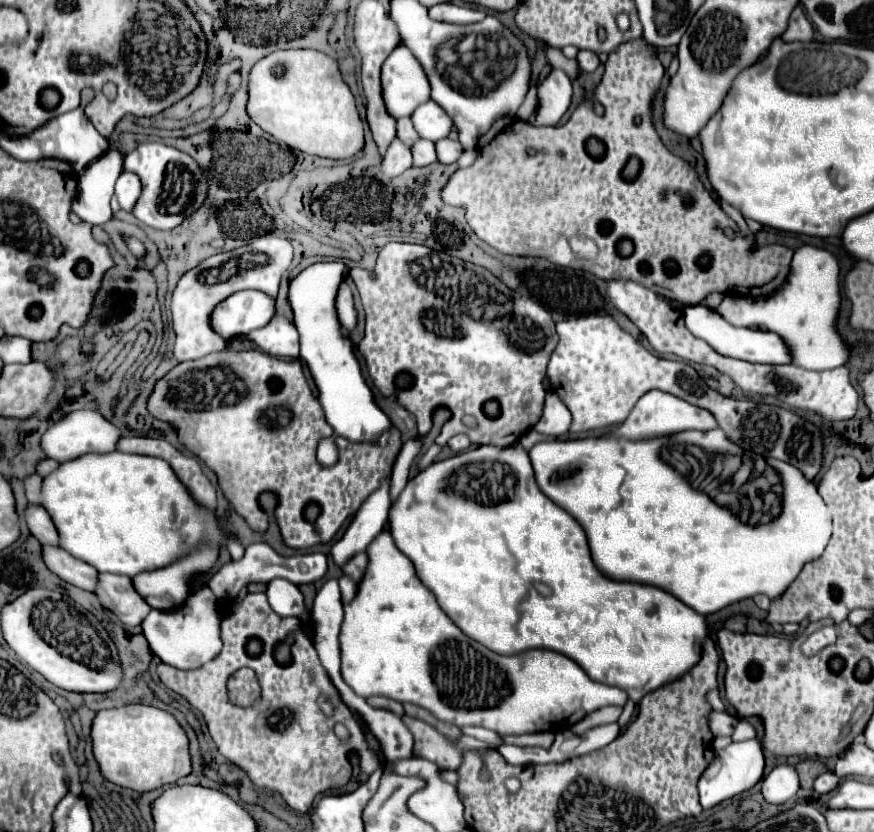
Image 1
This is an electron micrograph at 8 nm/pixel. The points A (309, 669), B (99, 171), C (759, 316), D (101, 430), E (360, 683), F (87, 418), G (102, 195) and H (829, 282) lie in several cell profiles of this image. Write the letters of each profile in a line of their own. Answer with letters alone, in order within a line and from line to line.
A
B G
C H
D F
E

